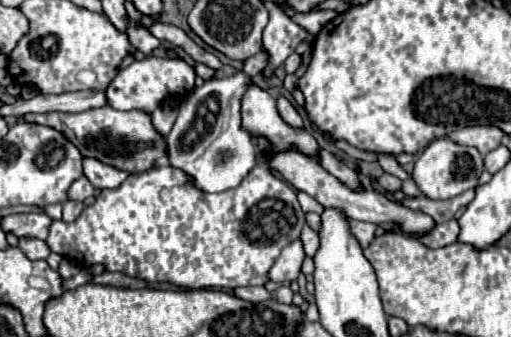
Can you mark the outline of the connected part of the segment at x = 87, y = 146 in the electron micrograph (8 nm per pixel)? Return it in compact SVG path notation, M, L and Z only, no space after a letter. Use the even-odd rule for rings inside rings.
M99 107L83 113L41 113L23 115L27 123L47 125L61 131L85 157L97 157L99 161L113 165L129 173L143 173L153 167L153 163L165 155L165 139L155 131L151 117L143 111L117 111L113 107Z

